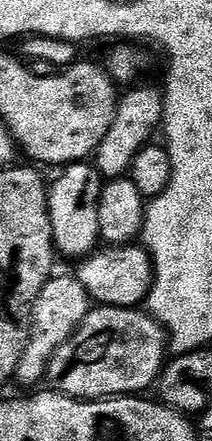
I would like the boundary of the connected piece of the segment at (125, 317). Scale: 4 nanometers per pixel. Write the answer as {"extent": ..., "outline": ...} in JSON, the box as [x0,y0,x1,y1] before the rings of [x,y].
{"extent":[48,305,170,402],"outline":[[[97,305],[86,320],[54,352],[48,365],[51,389],[86,402],[140,396],[157,385],[170,358],[168,335],[151,314],[140,308]]]}

